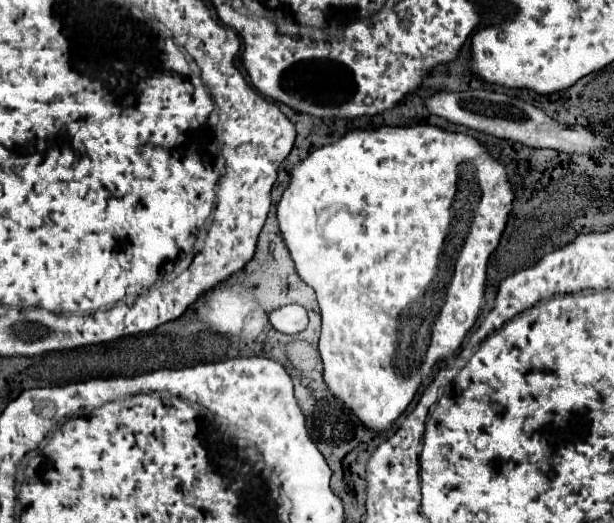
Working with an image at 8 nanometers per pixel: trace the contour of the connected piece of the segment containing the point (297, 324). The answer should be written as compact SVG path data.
M286 305L270 315L272 327L276 327L282 333L294 335L306 329L308 325L308 313L302 305Z

